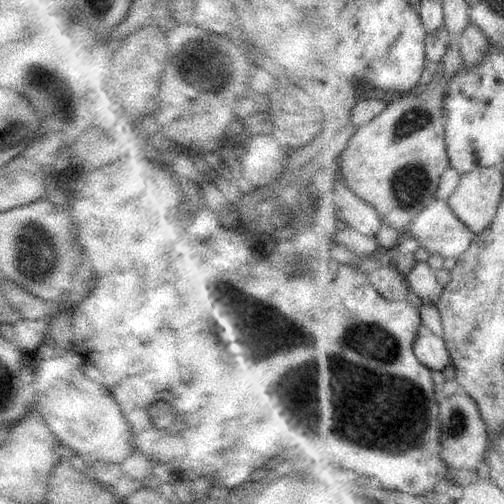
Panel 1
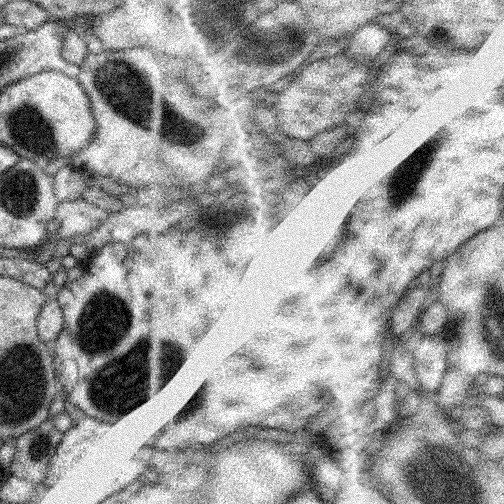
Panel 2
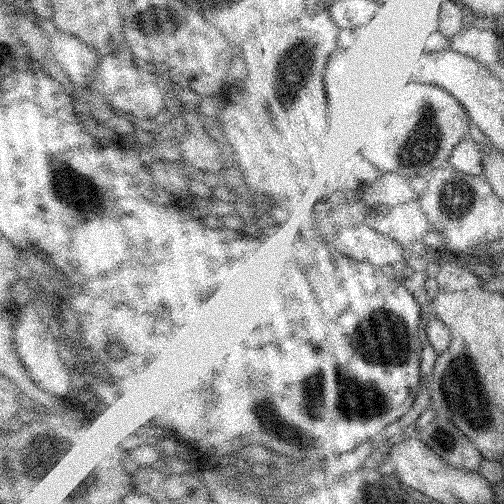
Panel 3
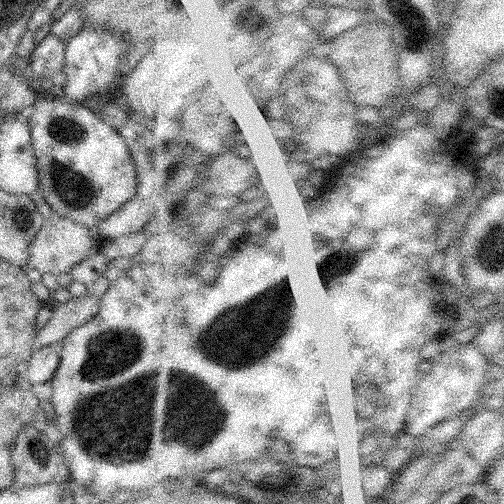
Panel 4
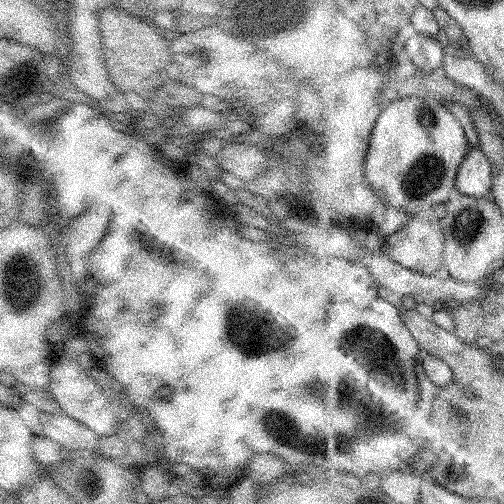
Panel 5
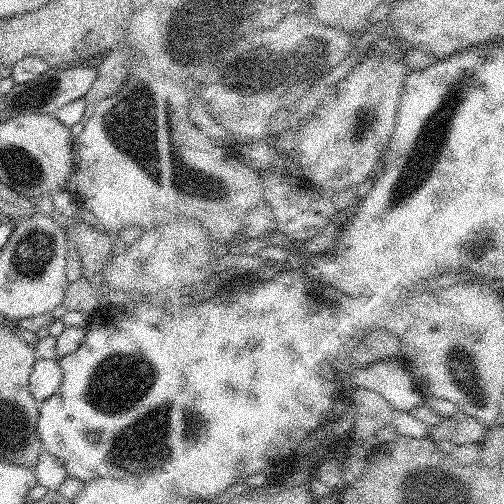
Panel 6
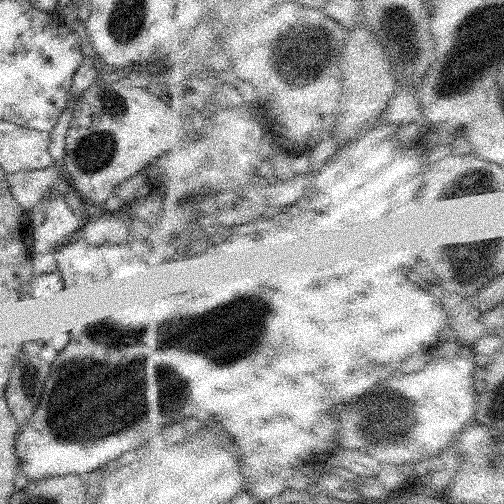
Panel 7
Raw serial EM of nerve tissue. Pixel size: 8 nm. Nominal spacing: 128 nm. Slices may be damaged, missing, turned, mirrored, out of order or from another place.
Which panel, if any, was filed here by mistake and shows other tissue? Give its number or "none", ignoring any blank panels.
none

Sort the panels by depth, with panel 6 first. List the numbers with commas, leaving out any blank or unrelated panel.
6, 2, 3, 5, 4, 1, 7

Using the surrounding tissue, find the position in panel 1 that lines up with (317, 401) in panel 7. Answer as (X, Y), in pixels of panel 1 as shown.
(177, 417)

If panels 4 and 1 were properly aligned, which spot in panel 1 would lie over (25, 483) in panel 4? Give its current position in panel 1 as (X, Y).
(465, 472)

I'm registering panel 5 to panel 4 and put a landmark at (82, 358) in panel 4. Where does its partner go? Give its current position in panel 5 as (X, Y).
(398, 357)

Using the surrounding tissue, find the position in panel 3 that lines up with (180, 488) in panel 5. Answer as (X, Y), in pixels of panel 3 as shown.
(169, 468)

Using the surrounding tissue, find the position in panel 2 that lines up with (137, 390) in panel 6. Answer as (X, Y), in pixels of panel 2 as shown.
(123, 327)

